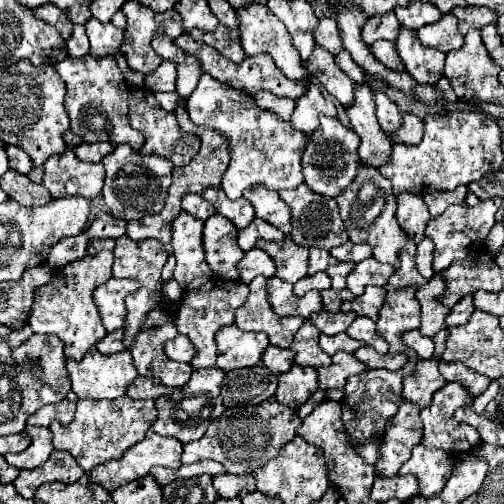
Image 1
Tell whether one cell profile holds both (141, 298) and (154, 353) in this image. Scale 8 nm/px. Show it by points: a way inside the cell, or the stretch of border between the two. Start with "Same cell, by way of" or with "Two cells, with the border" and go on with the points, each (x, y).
Two cells, with the border (132, 345), (133, 336), (136, 336), (137, 330), (141, 328), (141, 324), (145, 321), (145, 316), (148, 316), (150, 311), (163, 305)

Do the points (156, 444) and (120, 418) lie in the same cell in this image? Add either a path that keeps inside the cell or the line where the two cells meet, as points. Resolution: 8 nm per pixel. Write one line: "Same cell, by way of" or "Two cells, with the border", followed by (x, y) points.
Two cells, with the border (90, 472), (94, 467), (105, 464), (105, 462), (120, 459), (124, 451), (128, 450), (128, 447), (143, 441), (147, 432), (151, 430)

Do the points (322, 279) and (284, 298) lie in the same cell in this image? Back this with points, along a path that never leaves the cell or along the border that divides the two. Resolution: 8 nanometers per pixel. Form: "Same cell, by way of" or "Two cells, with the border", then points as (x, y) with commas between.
Two cells, with the border (293, 284), (293, 292), (297, 296), (304, 296), (306, 293), (309, 293), (313, 290), (318, 290), (321, 292)

